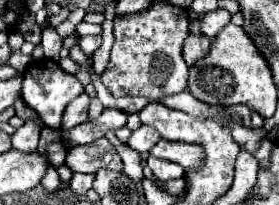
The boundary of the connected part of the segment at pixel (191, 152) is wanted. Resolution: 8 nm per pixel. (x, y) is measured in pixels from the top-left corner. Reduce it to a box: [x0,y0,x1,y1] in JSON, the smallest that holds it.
[150,139,204,169]

